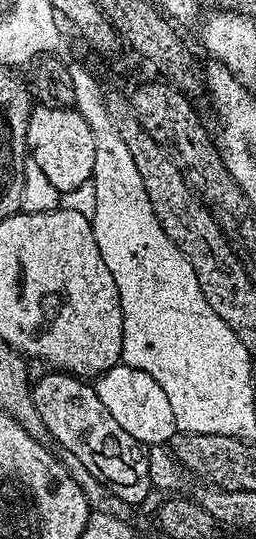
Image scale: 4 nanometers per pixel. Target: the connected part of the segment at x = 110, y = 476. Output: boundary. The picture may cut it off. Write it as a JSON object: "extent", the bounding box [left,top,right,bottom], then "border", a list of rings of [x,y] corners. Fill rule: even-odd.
{"extent":[32,372,153,504],"border":[[[48,372],[40,379],[33,381],[32,399],[34,408],[38,408],[38,416],[42,416],[47,437],[53,438],[57,442],[60,450],[70,452],[82,460],[82,468],[94,476],[94,480],[101,482],[104,487],[114,496],[118,496],[122,501],[129,504],[140,502],[153,489],[150,482],[150,473],[147,468],[148,455],[145,447],[138,440],[134,440],[129,433],[117,423],[106,406],[98,398],[95,388],[83,378],[77,378],[75,374],[66,374],[63,372]]]}

